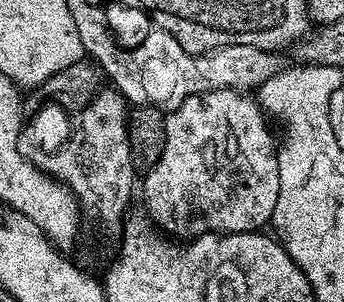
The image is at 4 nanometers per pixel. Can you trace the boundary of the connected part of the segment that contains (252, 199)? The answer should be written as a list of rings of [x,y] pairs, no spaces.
[[[211,89],[208,93],[199,93],[193,97],[187,97],[177,109],[171,110],[164,118],[164,130],[166,131],[166,143],[164,144],[164,150],[162,155],[158,159],[158,163],[150,170],[147,170],[142,177],[142,185],[144,181],[144,205],[143,208],[146,210],[147,217],[152,221],[152,224],[157,229],[163,231],[168,235],[180,235],[176,233],[188,233],[184,235],[199,235],[202,233],[251,233],[253,231],[260,231],[265,228],[271,222],[272,216],[274,215],[274,207],[278,203],[278,137],[272,134],[272,129],[268,126],[269,118],[266,116],[263,109],[260,108],[260,102],[255,96],[249,95],[247,92],[239,89]]]

